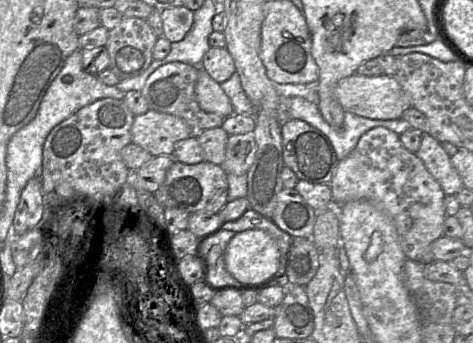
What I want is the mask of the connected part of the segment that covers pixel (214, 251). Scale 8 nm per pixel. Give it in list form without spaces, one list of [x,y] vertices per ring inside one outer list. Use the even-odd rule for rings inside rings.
[[[221,229],[221,231],[204,240],[197,255],[205,264],[204,281],[210,286],[229,284],[237,288],[244,288],[226,269],[225,251],[235,232]]]

